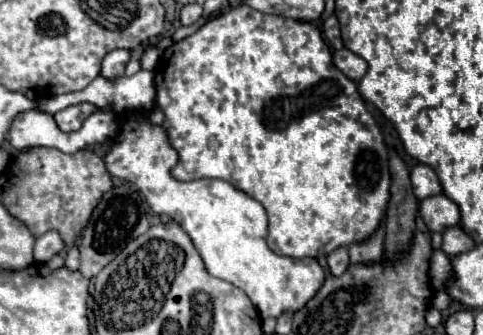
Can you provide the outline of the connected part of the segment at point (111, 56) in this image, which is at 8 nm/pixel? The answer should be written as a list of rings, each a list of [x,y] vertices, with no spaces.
[[[115,49],[107,53],[101,65],[101,75],[105,75],[105,79],[117,79],[117,75],[125,71],[125,65],[129,63],[129,59],[131,59],[131,51],[125,51],[125,49]]]

